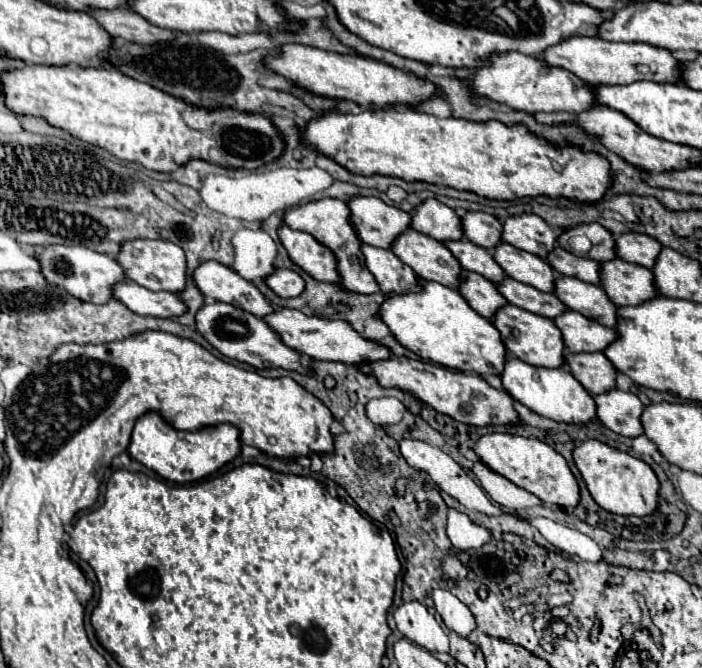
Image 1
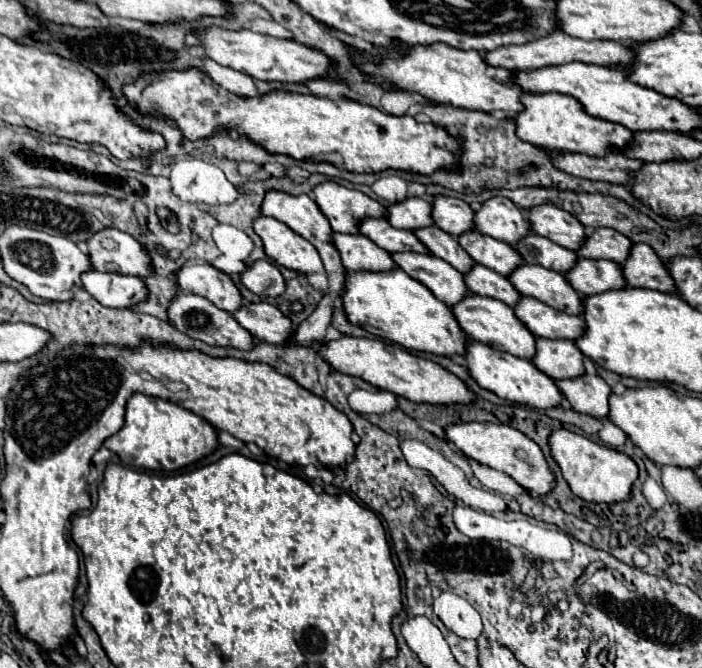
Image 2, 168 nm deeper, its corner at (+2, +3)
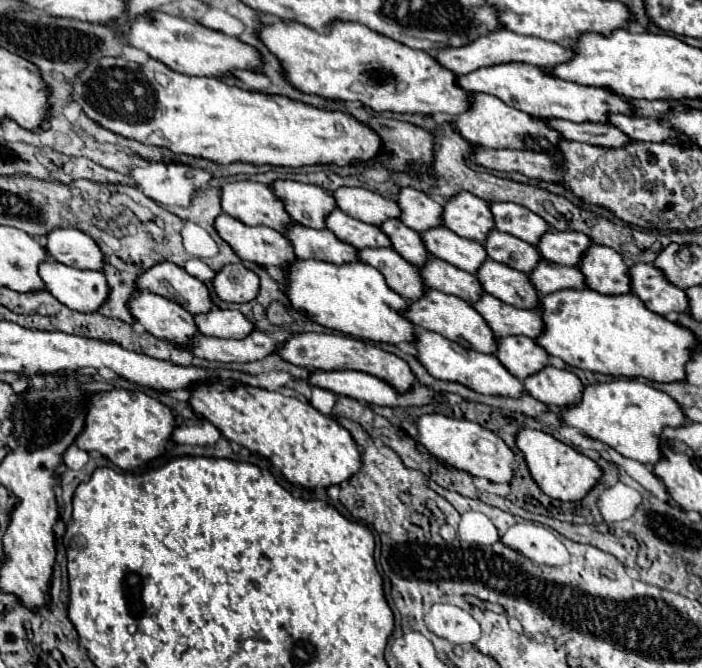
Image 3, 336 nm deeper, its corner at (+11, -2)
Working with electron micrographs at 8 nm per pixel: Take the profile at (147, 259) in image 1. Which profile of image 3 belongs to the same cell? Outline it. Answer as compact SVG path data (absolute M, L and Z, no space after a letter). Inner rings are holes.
M56 229L46 239L48 253L54 261L76 269L102 271L104 253L100 245L80 229Z

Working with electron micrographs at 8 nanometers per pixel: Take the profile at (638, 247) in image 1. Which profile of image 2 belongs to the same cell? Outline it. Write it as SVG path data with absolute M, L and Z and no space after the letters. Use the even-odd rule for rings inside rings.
M597 228L591 236L587 236L577 250L577 256L591 260L613 260L617 264L625 262L629 256L631 240L619 234L613 228Z

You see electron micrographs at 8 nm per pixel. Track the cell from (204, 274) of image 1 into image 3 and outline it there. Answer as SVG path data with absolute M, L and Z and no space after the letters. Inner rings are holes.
M158 263L144 271L138 281L138 289L148 289L170 301L184 305L190 313L208 313L214 307L208 287L192 277L184 267L174 263Z

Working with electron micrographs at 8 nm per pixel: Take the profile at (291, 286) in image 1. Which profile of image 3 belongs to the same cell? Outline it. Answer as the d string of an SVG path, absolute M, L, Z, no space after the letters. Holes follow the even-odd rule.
M242 263L226 265L216 273L214 289L222 301L248 303L260 293L260 277Z

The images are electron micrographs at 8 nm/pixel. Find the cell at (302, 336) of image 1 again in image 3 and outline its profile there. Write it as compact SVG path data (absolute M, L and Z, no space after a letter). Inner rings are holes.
M214 307L208 313L194 315L196 325L202 335L208 337L230 337L230 339L240 339L248 337L256 327L250 319L246 319L240 311L236 309L218 309Z

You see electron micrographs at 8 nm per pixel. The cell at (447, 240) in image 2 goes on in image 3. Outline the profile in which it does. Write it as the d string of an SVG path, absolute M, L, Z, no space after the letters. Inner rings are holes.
M388 219L380 227L392 241L392 247L410 263L422 267L432 257L422 241L422 235L410 227L406 227L400 219Z

